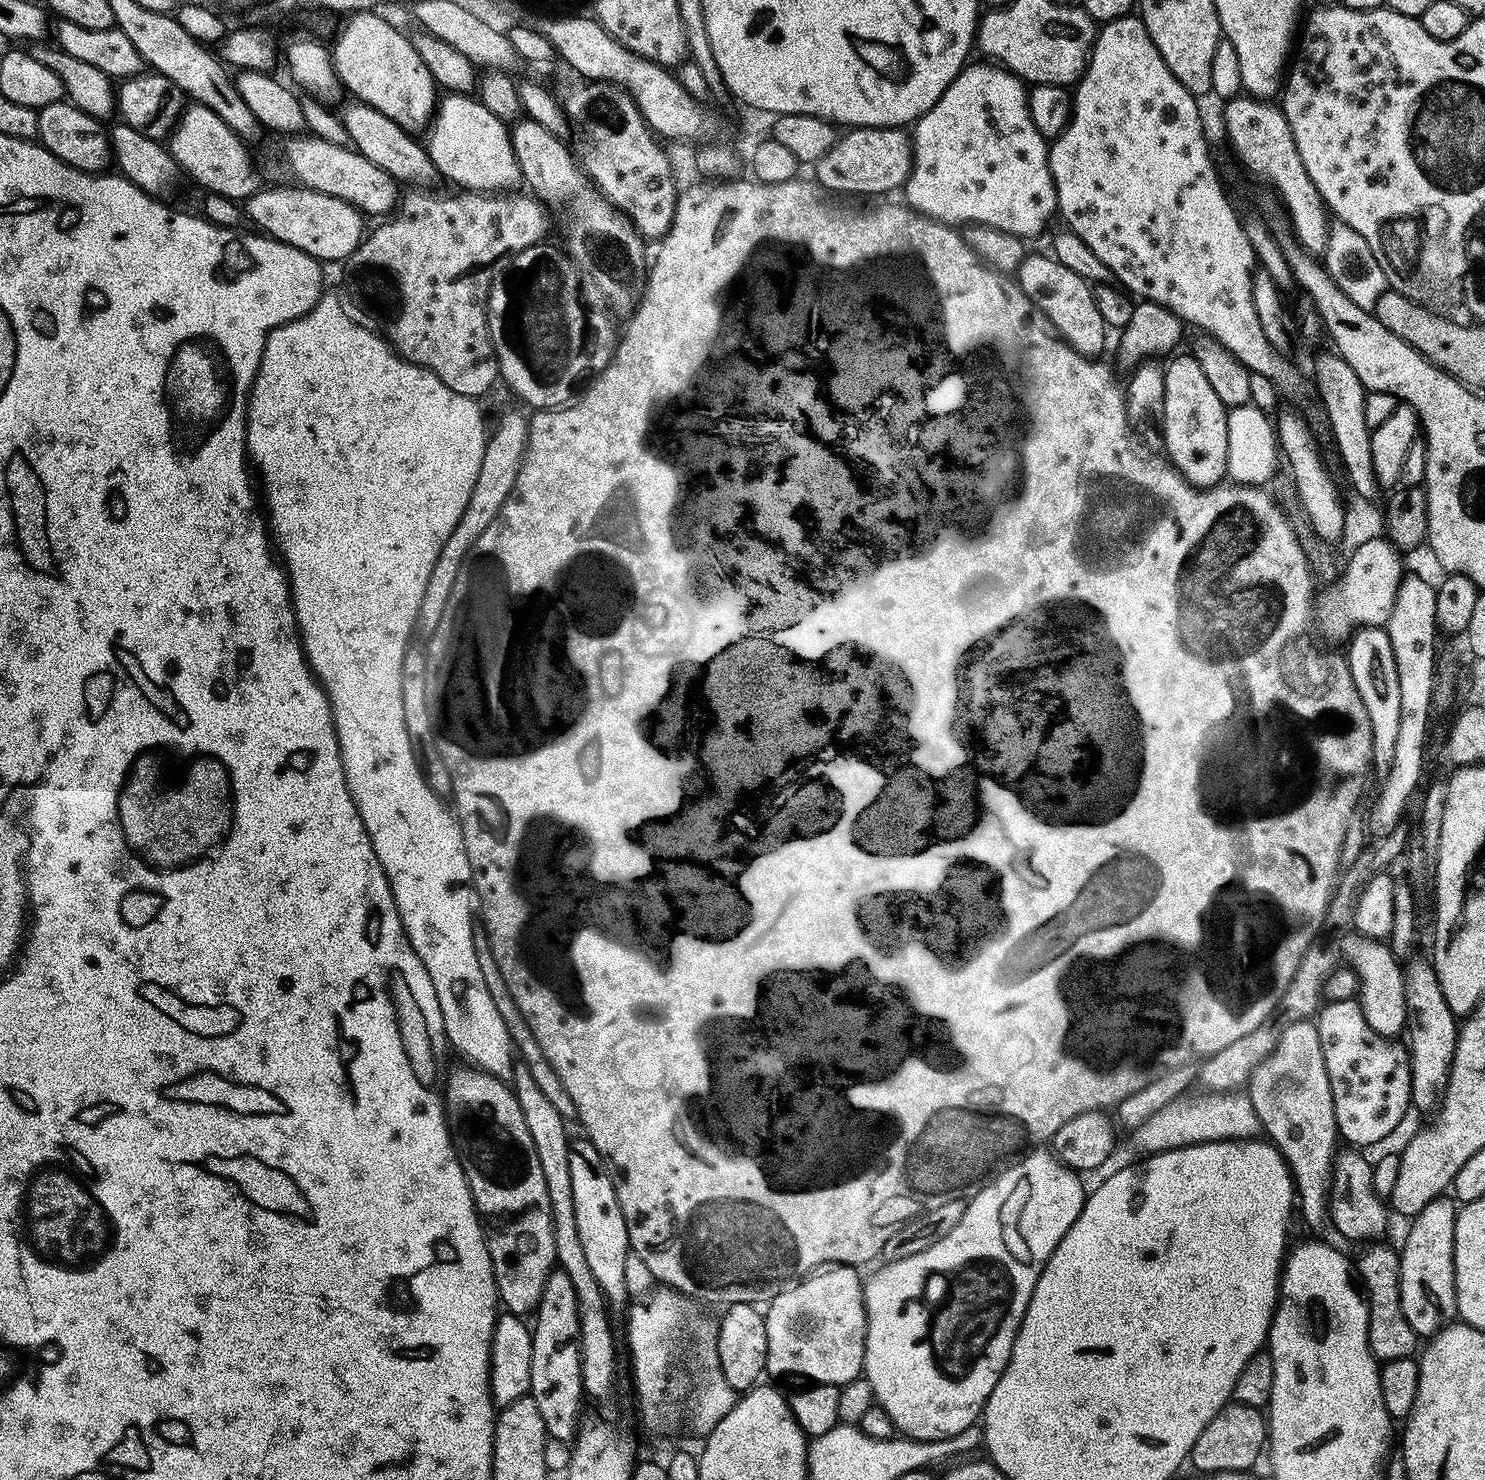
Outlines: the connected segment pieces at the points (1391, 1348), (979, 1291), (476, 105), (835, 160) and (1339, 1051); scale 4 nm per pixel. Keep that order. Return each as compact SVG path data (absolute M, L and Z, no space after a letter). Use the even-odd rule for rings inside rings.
M1383 1239L1361 1243L1359 1248L1360 1253L1354 1256L1354 1272L1368 1301L1368 1341L1372 1355L1380 1362L1412 1356L1417 1351L1418 1337L1410 1322L1406 1322L1406 1314L1402 1314L1400 1253Z
M1032 1150L1027 1154L1021 1155L1019 1159L1012 1164L1011 1167L1005 1169L1003 1173L997 1176L996 1179L992 1180L988 1185L984 1186L983 1189L976 1196L973 1196L972 1199L967 1201L967 1208L965 1213L962 1214L962 1220L958 1222L954 1230L950 1231L950 1234L946 1235L944 1238L938 1239L934 1242L933 1245L930 1245L928 1249L922 1250L921 1253L910 1254L909 1257L904 1257L901 1260L890 1260L884 1263L881 1263L881 1268L873 1274L872 1277L865 1279L862 1284L862 1295L864 1297L864 1314L868 1321L868 1328L864 1331L864 1371L862 1373L863 1379L867 1380L869 1386L872 1387L872 1398L873 1401L890 1416L890 1422L894 1422L896 1427L896 1432L899 1433L901 1437L905 1437L910 1440L940 1440L948 1439L954 1434L958 1434L962 1430L967 1428L972 1428L973 1425L981 1419L982 1413L984 1411L984 1403L990 1398L990 1394L994 1390L994 1386L998 1382L998 1378L1002 1373L1004 1373L1004 1367L1008 1365L1008 1359L1010 1358L1010 1350L1014 1346L1014 1338L1018 1334L1020 1329L1020 1323L1022 1318L1026 1314L1028 1309L1028 1303L1030 1298L1034 1294L1034 1286L1038 1282L1038 1278L1042 1274L1042 1270L1046 1266L1046 1262L1050 1258L1050 1254L1058 1246L1058 1242L1062 1242L1062 1238L1066 1234L1066 1230L1070 1230L1070 1226L1074 1226L1074 1222L1078 1218L1078 1214L1084 1208L1084 1201L1086 1199L1086 1187L1079 1175L1073 1172L1072 1169L1068 1168L1065 1164L1060 1163L1056 1159L1055 1155L1051 1151L1045 1150Z
M447 93L441 97L434 113L426 139L426 147L434 162L437 173L450 182L467 191L478 191L485 194L500 194L513 191L518 182L521 183L522 173L520 161L512 148L509 127L505 121L486 108L486 106L471 95Z
M854 128L845 133L814 165L815 183L825 193L880 196L883 192L894 191L895 188L896 191L903 189L912 172L912 137L904 128Z
M1328 1004L1319 1009L1320 1020L1315 1021L1320 1031L1320 1045L1326 1062L1326 1074L1330 1078L1330 1090L1334 1114L1336 1115L1336 1131L1341 1137L1349 1140L1349 1145L1376 1144L1384 1140L1404 1120L1408 1108L1412 1104L1412 1066L1407 1047L1403 1043L1387 1036L1380 1036L1367 1022L1349 1019L1349 1024L1340 1024L1344 1015L1348 1016L1350 1008L1344 1004Z

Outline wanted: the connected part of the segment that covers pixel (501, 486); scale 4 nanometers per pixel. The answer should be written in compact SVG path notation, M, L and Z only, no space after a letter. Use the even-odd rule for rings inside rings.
M508 412L497 422L496 429L493 432L491 429L490 435L487 437L482 466L478 470L478 478L474 482L470 502L466 502L466 510L462 510L462 518L458 518L458 526L454 526L454 530L450 530L450 538L446 538L446 546L442 546L442 554L438 554L438 562L434 562L434 570L430 570L430 582L426 582L426 594L424 595L424 607L422 609L422 628L424 624L428 634L432 634L439 625L439 619L442 618L443 610L450 598L450 590L454 590L454 582L462 570L462 562L470 554L474 542L478 542L478 538L482 538L486 526L490 526L490 522L494 522L494 518L498 518L498 510L502 510L506 498L516 484L516 479L520 473L520 463L524 461L524 453L528 451L528 422L529 417L527 415L523 416L520 412Z

